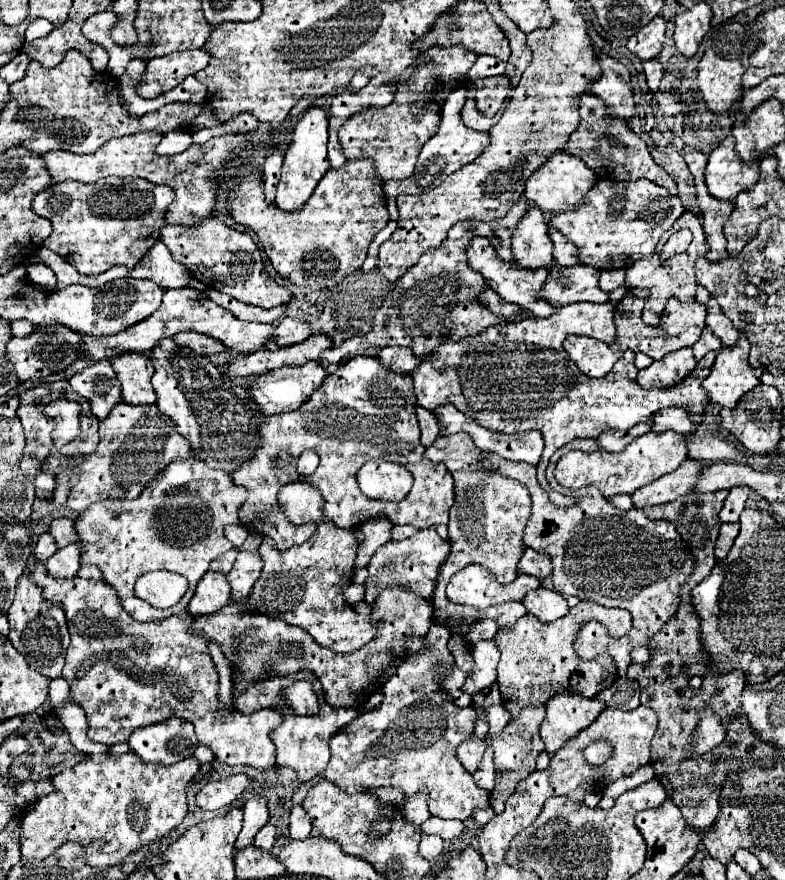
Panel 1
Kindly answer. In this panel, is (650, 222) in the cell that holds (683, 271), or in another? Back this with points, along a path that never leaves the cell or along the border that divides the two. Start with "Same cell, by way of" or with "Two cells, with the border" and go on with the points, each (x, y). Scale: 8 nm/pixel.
Two cells, with the border (641, 259), (652, 256), (656, 252)

